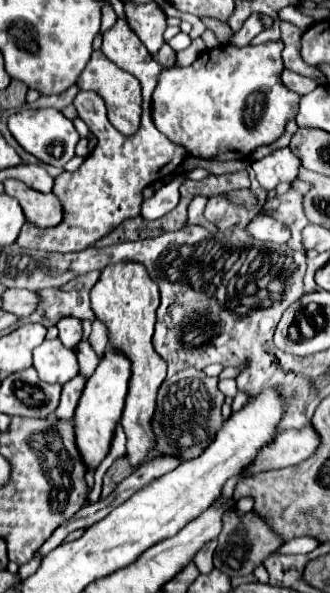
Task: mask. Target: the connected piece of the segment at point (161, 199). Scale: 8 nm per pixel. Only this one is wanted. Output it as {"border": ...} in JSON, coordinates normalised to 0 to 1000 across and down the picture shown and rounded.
{"border":[[[542,292],[530,298],[530,305],[494,312],[458,336],[433,339],[427,349],[427,363],[452,373],[488,369],[494,363],[506,363],[512,356],[524,356],[542,342],[542,312],[561,305],[561,292]]]}

